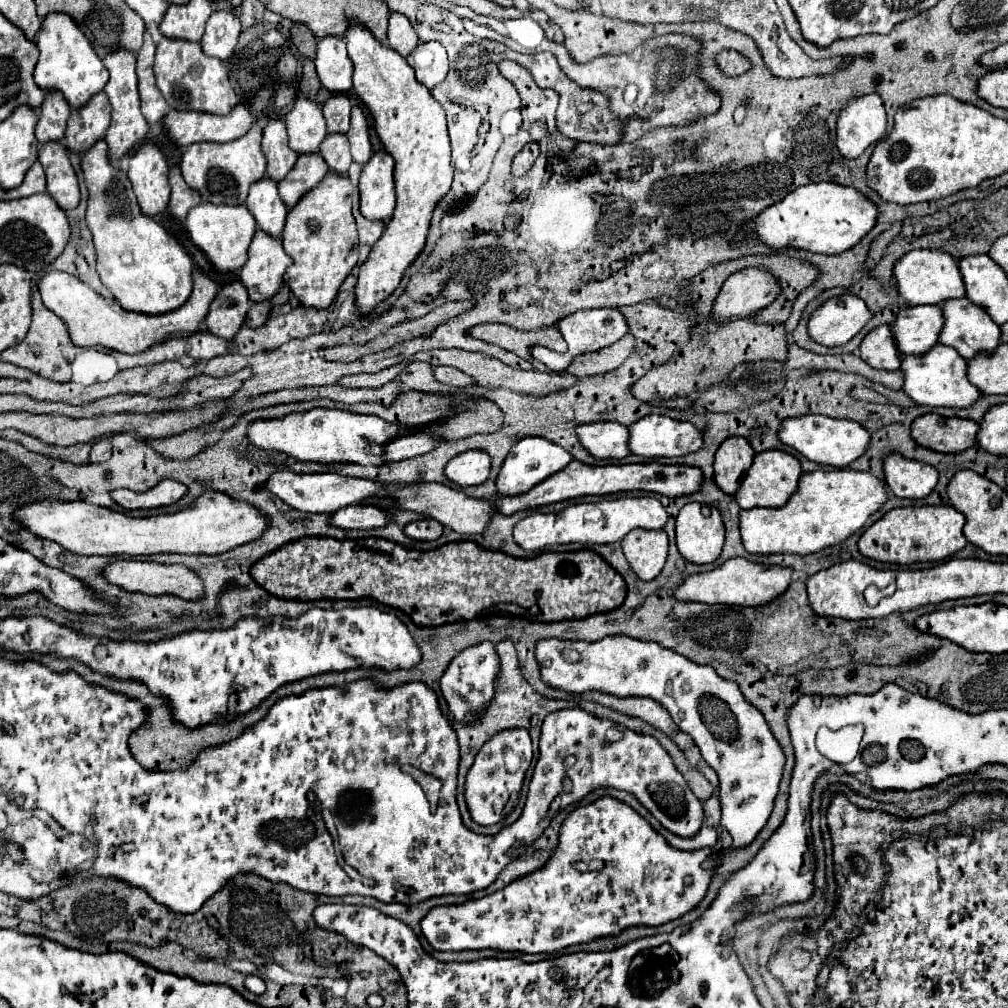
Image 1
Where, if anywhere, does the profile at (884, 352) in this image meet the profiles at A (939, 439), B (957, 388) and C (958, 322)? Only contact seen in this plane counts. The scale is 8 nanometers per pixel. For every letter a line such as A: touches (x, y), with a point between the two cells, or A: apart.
A: apart
B: touches (899, 360)
C: apart

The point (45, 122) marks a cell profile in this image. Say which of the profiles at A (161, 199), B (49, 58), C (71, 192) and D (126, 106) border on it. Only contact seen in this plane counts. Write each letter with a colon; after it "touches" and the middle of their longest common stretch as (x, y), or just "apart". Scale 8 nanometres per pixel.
A: apart
B: touches (62, 94)
C: touches (52, 141)
D: apart

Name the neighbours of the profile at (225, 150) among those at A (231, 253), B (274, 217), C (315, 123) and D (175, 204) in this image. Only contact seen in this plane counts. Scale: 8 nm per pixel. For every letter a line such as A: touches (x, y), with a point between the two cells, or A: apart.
A: touches (223, 203)
B: touches (249, 188)
C: apart
D: touches (189, 185)

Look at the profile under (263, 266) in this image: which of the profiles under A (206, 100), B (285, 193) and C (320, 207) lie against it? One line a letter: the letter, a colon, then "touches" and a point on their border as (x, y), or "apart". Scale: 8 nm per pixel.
A: apart
B: apart
C: touches (289, 257)

